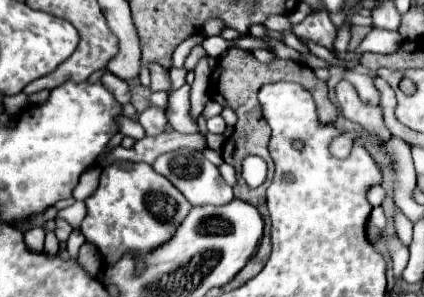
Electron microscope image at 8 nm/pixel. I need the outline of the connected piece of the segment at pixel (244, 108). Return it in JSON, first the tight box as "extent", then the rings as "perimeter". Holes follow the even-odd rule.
{"extent":[218,48,338,226],"perimeter":[[[231,48],[224,54],[224,56],[222,56],[222,62],[220,62],[218,70],[220,70],[220,78],[218,78],[218,92],[220,92],[220,94],[222,94],[222,98],[226,100],[226,106],[230,106],[230,108],[236,112],[236,116],[238,116],[238,122],[236,122],[236,126],[233,127],[234,134],[232,134],[232,136],[224,142],[224,148],[222,148],[222,158],[224,158],[224,162],[226,162],[226,164],[230,164],[230,166],[234,166],[236,176],[238,176],[238,178],[236,178],[236,186],[234,186],[234,196],[236,196],[236,198],[240,198],[240,200],[244,200],[244,202],[248,202],[248,204],[252,204],[252,206],[256,206],[256,208],[258,208],[258,212],[262,214],[262,218],[264,218],[266,226],[268,226],[268,210],[266,210],[266,198],[264,198],[264,194],[266,194],[266,188],[268,188],[268,182],[270,182],[270,176],[272,176],[272,160],[270,160],[270,154],[268,154],[270,126],[268,126],[268,122],[264,120],[261,106],[258,104],[258,98],[256,98],[256,94],[258,94],[260,86],[270,84],[270,82],[278,82],[278,80],[290,80],[290,82],[298,82],[298,84],[302,84],[306,90],[310,90],[310,92],[312,92],[312,96],[314,96],[314,100],[316,100],[316,106],[318,106],[320,120],[322,120],[324,124],[330,124],[330,122],[334,122],[334,120],[336,120],[336,116],[338,116],[338,108],[336,108],[336,106],[328,100],[328,86],[326,86],[326,82],[318,80],[318,78],[314,76],[314,70],[312,70],[312,68],[308,68],[308,66],[304,66],[304,64],[298,64],[298,62],[292,62],[292,60],[272,60],[272,62],[264,64],[264,62],[258,62],[258,60],[254,57],[254,54],[252,54],[252,52],[248,52],[248,50]],[[248,154],[254,154],[254,156],[264,158],[264,160],[266,160],[266,164],[268,164],[268,168],[270,168],[270,176],[268,176],[268,180],[266,180],[262,186],[258,186],[256,190],[250,190],[250,188],[244,184],[244,180],[240,178],[240,164],[242,164],[242,160],[244,160]]]}

